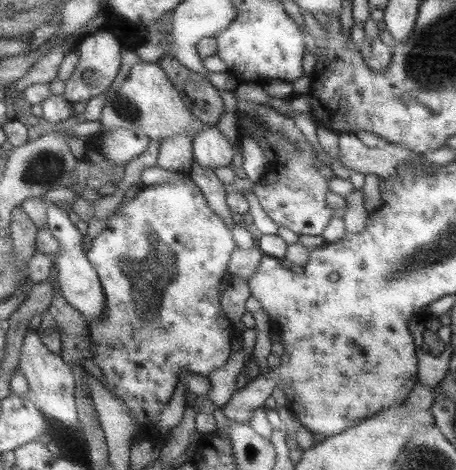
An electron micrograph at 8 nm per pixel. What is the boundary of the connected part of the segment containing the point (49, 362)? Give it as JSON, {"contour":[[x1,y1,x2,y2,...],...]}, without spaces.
{"contour":[[26,329,22,349,20,350,19,372,26,378,30,397,37,407,48,417,59,420,70,428,80,426,79,412,75,401,75,380,72,368,62,360,59,354,46,349,37,331]]}

